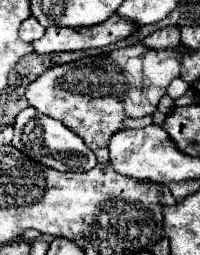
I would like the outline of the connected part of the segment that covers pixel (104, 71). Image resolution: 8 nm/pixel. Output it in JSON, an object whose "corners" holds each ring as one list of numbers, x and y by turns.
{"corners":[[139,43,125,47,125,49,115,49,105,55,83,57,79,61,71,61,71,63,47,69,41,77,37,77,33,83,29,83,25,97,27,97,29,105,35,107,39,113,59,119,61,123,65,123,65,127,69,127,73,133,77,133,85,141,85,145,97,155,99,163,107,163,109,161,109,151,107,151,109,137,117,129,123,129,121,121,125,117,137,119,137,117,145,117,149,113,153,113,157,109,157,103,165,95,169,83,175,77,179,77,179,57,181,57,181,49,153,51]]}

